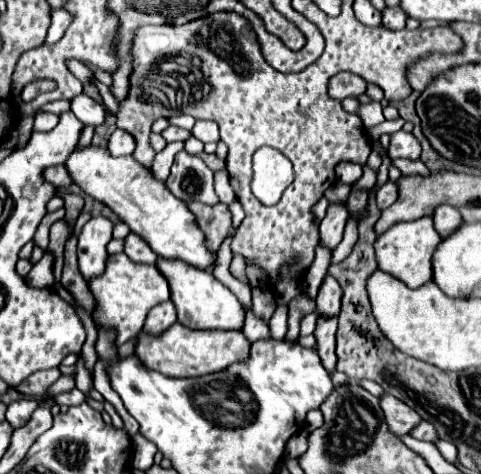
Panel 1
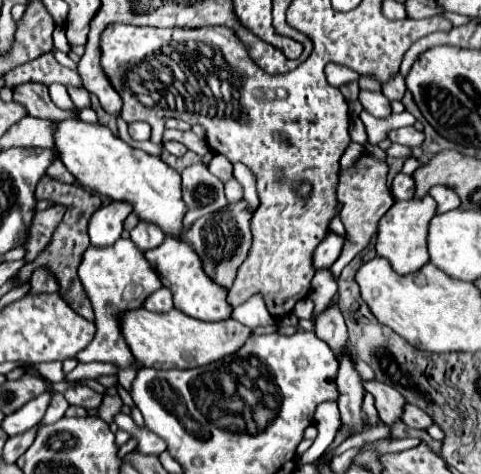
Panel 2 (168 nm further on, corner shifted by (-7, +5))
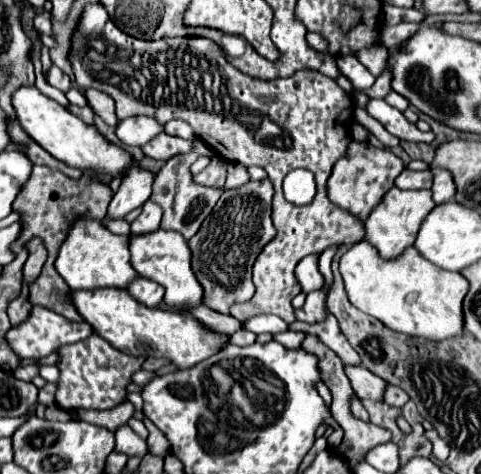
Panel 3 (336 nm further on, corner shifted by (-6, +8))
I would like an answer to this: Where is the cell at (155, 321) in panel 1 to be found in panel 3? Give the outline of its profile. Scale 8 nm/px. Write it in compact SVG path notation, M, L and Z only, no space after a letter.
M146 278L132 280L130 288L126 288L126 290L144 306L158 306L164 298L164 288L152 280L146 280Z

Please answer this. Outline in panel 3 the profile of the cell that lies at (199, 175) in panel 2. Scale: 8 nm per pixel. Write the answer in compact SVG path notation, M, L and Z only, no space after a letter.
M174 156L174 158L170 158L170 160L160 168L160 172L158 172L158 190L160 190L160 192L156 192L156 184L154 184L154 190L152 190L152 196L150 196L150 200L154 200L156 204L160 204L162 210L164 210L160 228L164 228L164 230L176 230L176 232L180 232L186 240L190 240L190 238L198 232L200 224L202 224L204 218L212 212L214 204L218 202L218 198L220 198L220 194L222 194L222 192L216 190L216 188L208 188L208 186L198 186L198 184L194 184L194 182L192 182L192 174L190 174L190 170L188 170L188 164L190 164L190 162L192 162L192 160L184 160L184 156Z

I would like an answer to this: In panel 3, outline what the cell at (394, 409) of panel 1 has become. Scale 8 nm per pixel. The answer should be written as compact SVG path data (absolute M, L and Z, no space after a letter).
M344 366L344 372L350 380L350 386L354 390L354 394L364 400L382 400L386 382L378 376L374 376L370 370L366 370L364 366Z

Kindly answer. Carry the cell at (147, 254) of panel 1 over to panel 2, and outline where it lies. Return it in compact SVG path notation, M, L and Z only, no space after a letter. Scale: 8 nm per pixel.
M139 221L139 225L131 231L131 241L141 249L141 251L149 251L155 249L163 243L165 235L163 231L159 231L159 227L151 225L151 223L143 223Z

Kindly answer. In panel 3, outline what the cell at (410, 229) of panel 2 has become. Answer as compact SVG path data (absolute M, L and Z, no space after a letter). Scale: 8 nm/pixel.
M394 186L382 196L382 200L374 206L370 216L366 218L366 222L364 222L366 240L378 248L382 258L396 258L398 254L402 254L404 248L414 244L422 220L434 206L436 204L432 200L432 190L408 190L406 192L406 190L398 190Z

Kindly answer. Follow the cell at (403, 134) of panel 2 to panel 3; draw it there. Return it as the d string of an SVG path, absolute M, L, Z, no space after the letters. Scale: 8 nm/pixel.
M370 98L366 104L366 112L372 118L376 118L390 134L398 136L400 140L412 140L412 142L432 142L434 140L434 132L420 132L412 122L404 118L400 110L392 108L384 100Z

